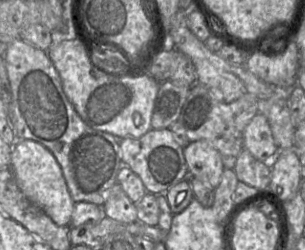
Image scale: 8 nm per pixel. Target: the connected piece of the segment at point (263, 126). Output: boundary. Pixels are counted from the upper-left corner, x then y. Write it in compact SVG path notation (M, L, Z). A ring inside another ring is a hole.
M257 113L243 131L243 150L247 150L256 160L264 163L278 154L266 117Z

